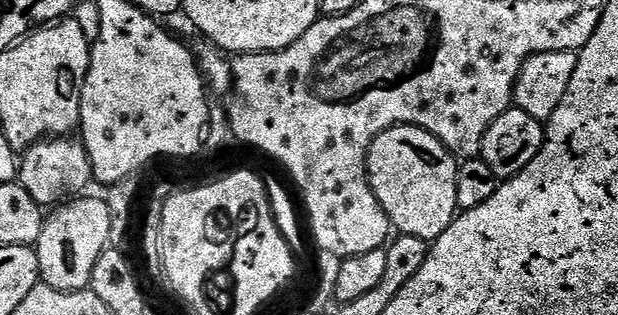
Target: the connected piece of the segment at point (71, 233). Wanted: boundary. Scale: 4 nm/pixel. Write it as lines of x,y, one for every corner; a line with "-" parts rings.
89,194
73,198
57,207
44,221
44,229
34,247
43,283
63,292
82,292
91,285
94,266
109,247
114,229
109,201
95,200

